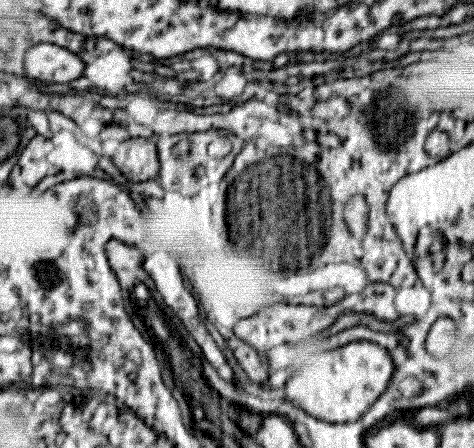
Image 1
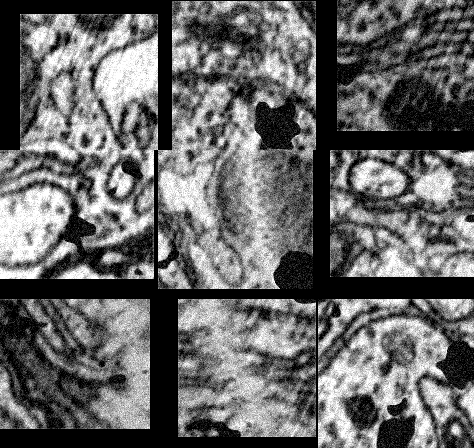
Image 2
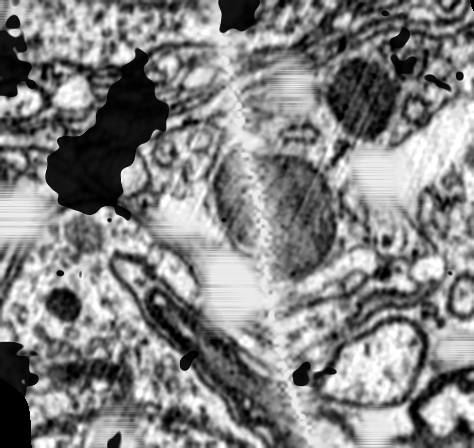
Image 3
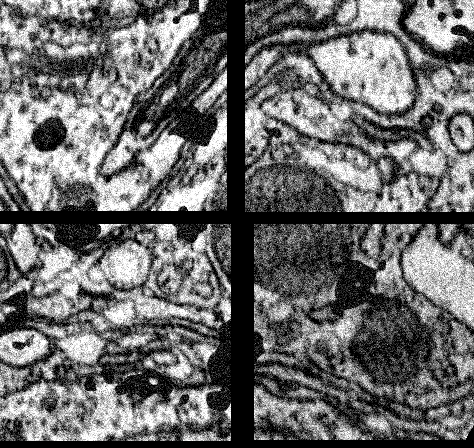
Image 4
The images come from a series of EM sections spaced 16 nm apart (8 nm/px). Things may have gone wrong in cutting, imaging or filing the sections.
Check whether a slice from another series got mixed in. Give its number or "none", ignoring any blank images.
none

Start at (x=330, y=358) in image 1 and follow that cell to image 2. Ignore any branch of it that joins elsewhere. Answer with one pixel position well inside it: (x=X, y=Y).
(x=19, y=228)

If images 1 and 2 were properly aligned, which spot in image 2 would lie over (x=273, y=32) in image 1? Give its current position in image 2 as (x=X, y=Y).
(x=295, y=331)

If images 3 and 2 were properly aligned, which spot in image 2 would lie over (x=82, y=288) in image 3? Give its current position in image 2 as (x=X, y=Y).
(x=384, y=399)

